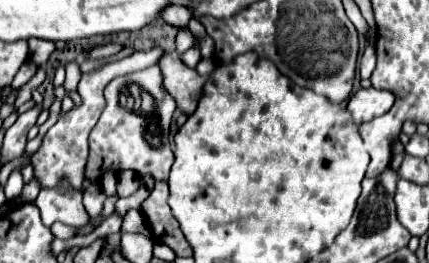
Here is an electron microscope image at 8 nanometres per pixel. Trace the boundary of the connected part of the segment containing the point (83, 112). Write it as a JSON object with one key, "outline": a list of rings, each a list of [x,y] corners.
{"outline":[[[153,47],[153,49],[147,49],[147,51],[137,51],[135,55],[127,57],[127,59],[121,59],[121,61],[113,61],[113,63],[107,63],[103,65],[101,69],[95,69],[91,73],[83,73],[81,75],[81,81],[79,81],[79,89],[81,89],[81,99],[83,99],[83,105],[81,107],[73,107],[71,111],[67,111],[43,137],[43,143],[41,147],[33,153],[31,157],[31,163],[35,167],[35,177],[41,181],[43,187],[53,187],[59,183],[61,177],[67,177],[71,187],[75,189],[81,189],[81,183],[83,183],[83,177],[85,177],[85,165],[87,165],[87,155],[89,155],[89,143],[87,143],[87,137],[91,133],[91,129],[97,125],[99,121],[99,115],[105,107],[105,101],[103,101],[103,89],[105,85],[119,77],[119,75],[125,75],[125,73],[131,73],[131,71],[137,71],[137,69],[145,69],[153,63],[157,63],[163,55],[167,55],[165,49],[161,47]]]}

